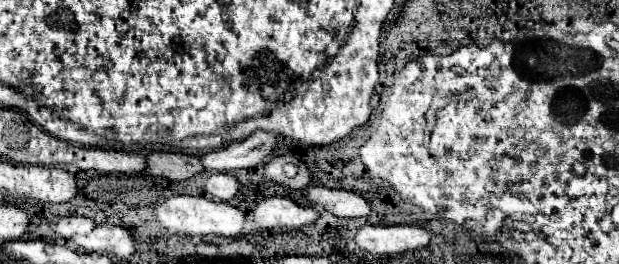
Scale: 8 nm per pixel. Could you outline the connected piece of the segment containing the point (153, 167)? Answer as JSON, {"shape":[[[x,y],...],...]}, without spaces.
{"shape":[[[152,153],[152,155],[148,155],[146,173],[156,175],[156,177],[164,177],[170,181],[186,181],[202,171],[204,171],[204,165],[200,165],[198,155],[186,155],[186,153]]]}

